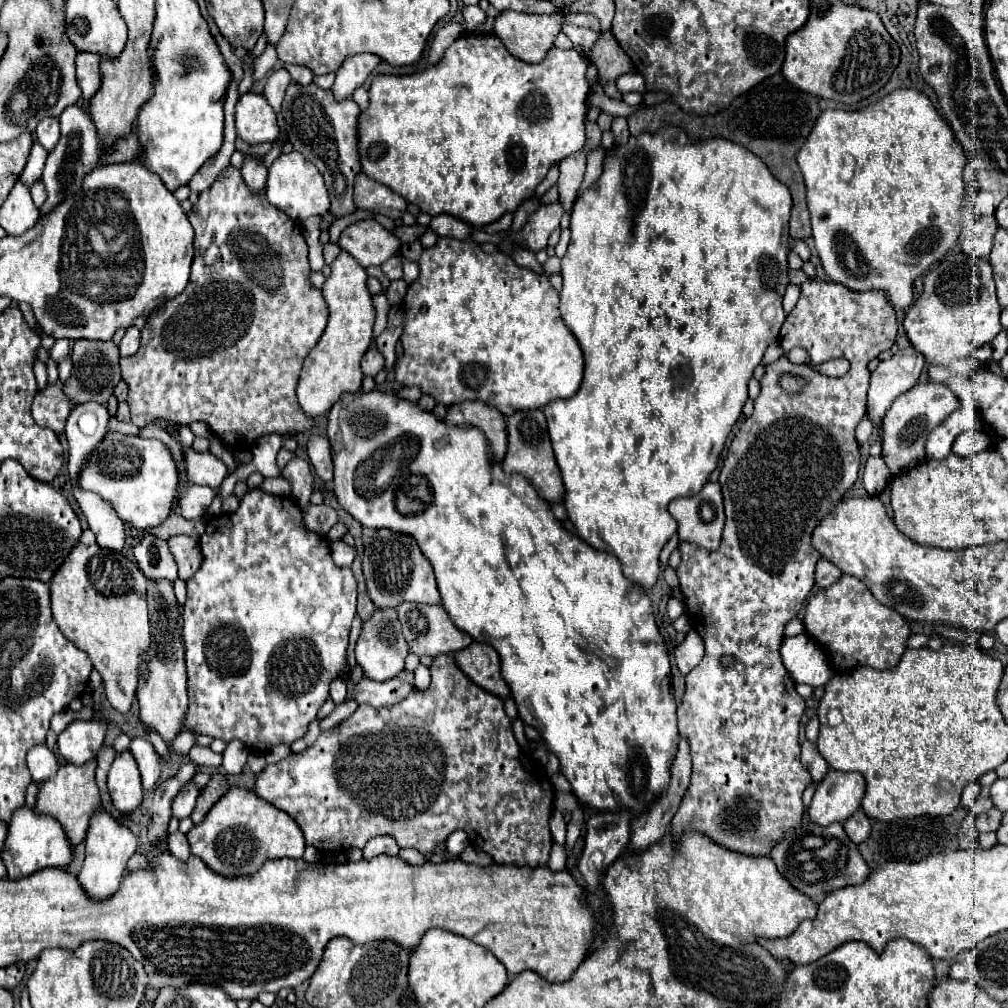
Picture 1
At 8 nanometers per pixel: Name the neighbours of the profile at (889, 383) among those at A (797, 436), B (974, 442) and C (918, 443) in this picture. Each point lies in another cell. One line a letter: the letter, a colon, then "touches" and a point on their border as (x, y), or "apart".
A: touches (866, 392)
B: apart
C: touches (891, 405)

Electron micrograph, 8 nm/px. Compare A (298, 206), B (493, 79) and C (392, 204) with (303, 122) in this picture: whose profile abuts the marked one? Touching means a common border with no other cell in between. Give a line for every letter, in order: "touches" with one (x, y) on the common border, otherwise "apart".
A: touches (320, 173)
B: touches (357, 142)
C: touches (353, 191)

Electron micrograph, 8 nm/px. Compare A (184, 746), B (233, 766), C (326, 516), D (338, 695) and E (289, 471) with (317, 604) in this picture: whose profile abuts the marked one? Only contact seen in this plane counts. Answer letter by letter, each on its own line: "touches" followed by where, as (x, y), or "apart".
A: touches (193, 729)
B: touches (241, 742)
C: touches (309, 528)
D: touches (329, 685)
E: touches (295, 502)

